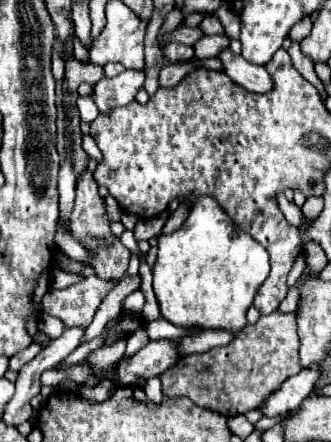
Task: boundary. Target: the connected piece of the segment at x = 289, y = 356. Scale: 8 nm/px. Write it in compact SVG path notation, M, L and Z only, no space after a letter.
M273 312L269 316L261 316L257 324L247 324L239 334L233 336L233 340L227 346L211 348L203 354L191 354L187 358L181 358L173 368L161 374L163 380L163 394L167 396L187 396L197 406L211 408L227 418L245 414L249 410L255 410L271 392L275 392L289 376L297 374L301 370L299 366L299 334L297 334L297 312L281 314Z

